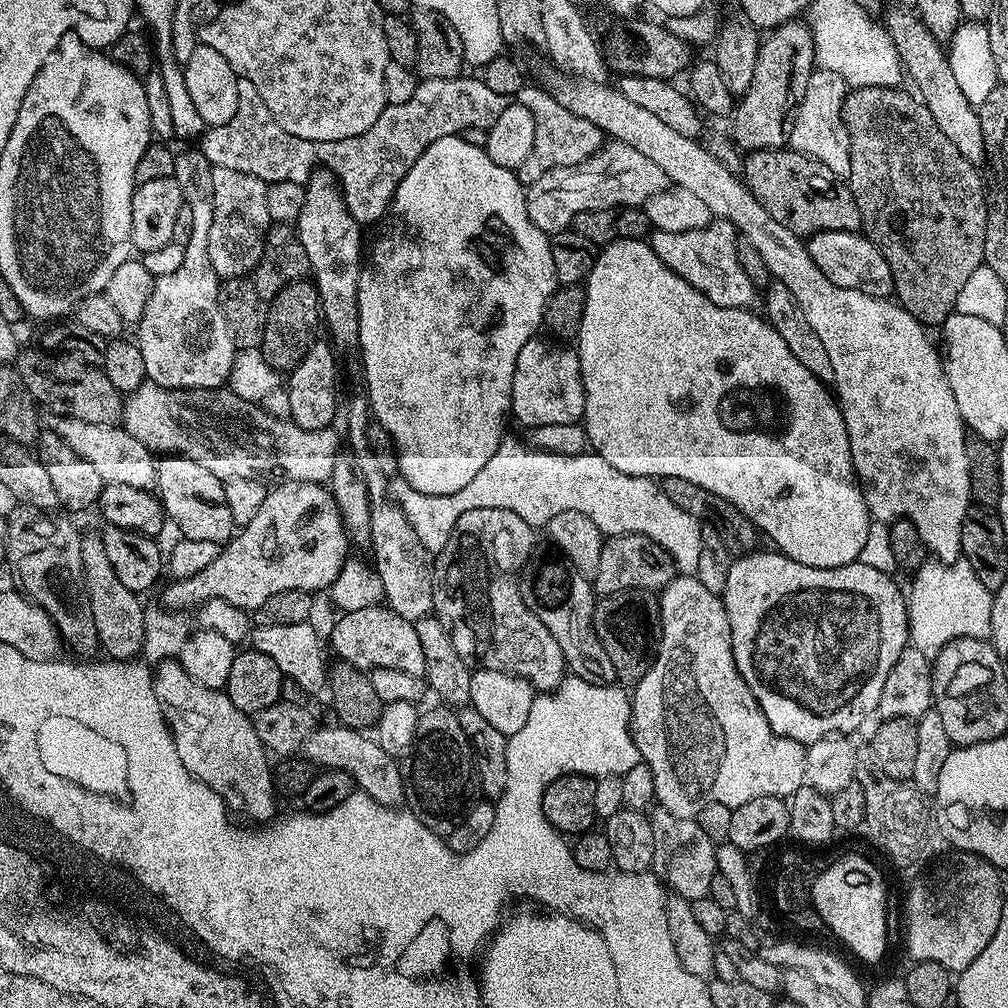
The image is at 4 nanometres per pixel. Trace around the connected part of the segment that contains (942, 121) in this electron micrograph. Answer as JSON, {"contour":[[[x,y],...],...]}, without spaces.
{"contour":[[[893,6],[883,9],[884,19],[882,25],[888,32],[897,54],[900,56],[900,63],[906,69],[906,76],[916,83],[915,91],[919,99],[934,114],[934,122],[938,122],[938,130],[958,146],[958,154],[966,158],[971,164],[979,165],[980,159],[986,154],[982,127],[979,126],[979,114],[973,105],[958,90],[958,82],[954,82],[954,74],[948,65],[948,58],[945,49],[937,37],[930,34],[930,30],[920,21],[919,15],[915,11]]]}

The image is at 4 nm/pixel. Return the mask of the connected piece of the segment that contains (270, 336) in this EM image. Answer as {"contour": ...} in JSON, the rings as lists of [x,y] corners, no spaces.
{"contour":[[[293,286],[278,294],[274,302],[270,302],[270,310],[266,310],[266,322],[263,323],[258,351],[266,370],[277,377],[291,377],[292,373],[298,370],[298,366],[302,366],[302,362],[321,343],[322,319],[317,297],[311,287],[300,287]]]}

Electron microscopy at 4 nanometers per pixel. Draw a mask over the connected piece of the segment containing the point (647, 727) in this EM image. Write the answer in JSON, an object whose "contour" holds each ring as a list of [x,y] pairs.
{"contour":[[[677,575],[672,585],[661,589],[658,596],[659,603],[659,633],[653,660],[646,675],[640,680],[638,686],[632,690],[632,720],[631,730],[634,740],[638,745],[641,761],[646,763],[654,778],[654,797],[672,813],[683,817],[697,816],[700,810],[707,804],[720,804],[736,808],[739,803],[747,799],[755,798],[761,794],[782,794],[791,797],[801,784],[805,783],[808,770],[809,741],[801,736],[794,735],[785,728],[781,728],[776,720],[765,710],[764,700],[758,694],[758,690],[750,682],[750,678],[744,673],[740,665],[736,650],[735,625],[732,613],[725,601],[714,594],[700,580],[697,575]]]}

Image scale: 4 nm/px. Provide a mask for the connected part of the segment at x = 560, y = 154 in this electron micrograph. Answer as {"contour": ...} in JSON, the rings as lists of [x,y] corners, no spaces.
{"contour":[[[525,86],[518,95],[518,103],[534,114],[534,150],[518,170],[520,181],[526,186],[538,182],[542,174],[581,164],[602,146],[602,133],[598,126],[586,122],[586,118],[578,118],[578,114],[570,114],[570,110],[559,104],[551,92],[540,88]]]}

